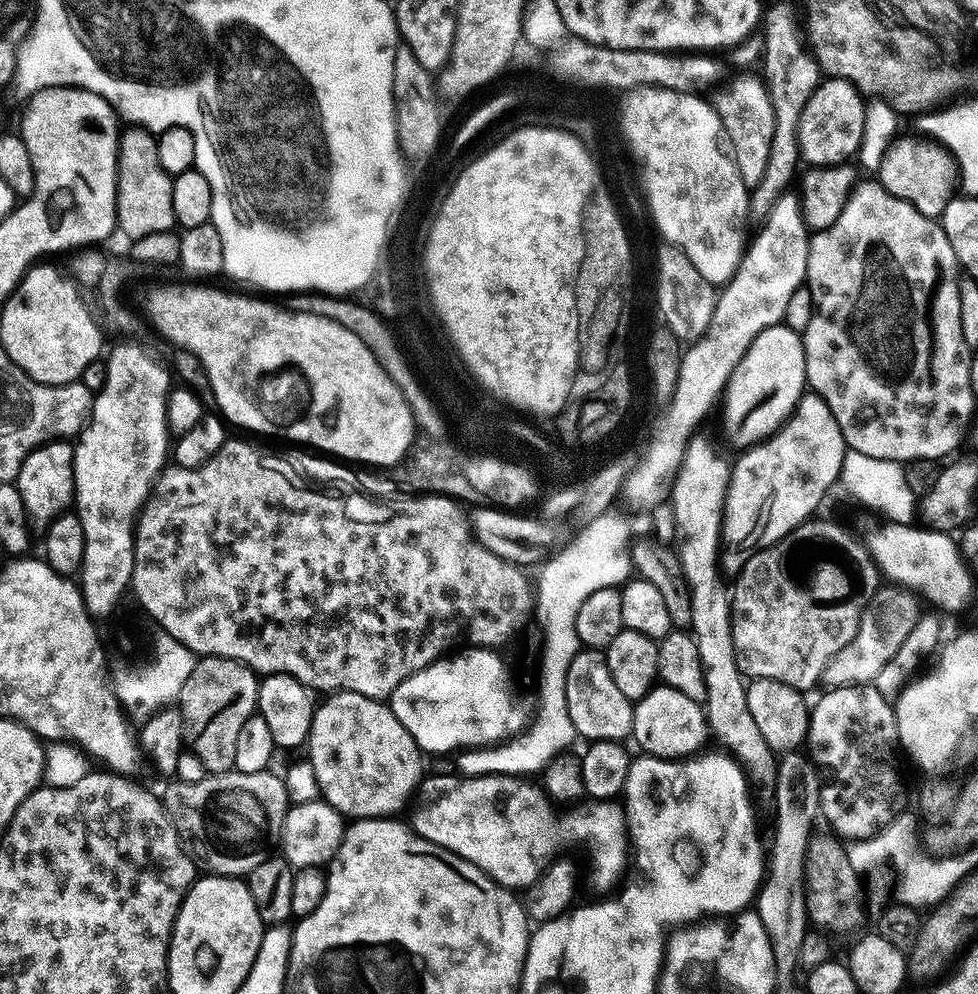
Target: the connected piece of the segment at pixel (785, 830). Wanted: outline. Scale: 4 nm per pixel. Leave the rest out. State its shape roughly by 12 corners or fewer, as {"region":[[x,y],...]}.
{"region":[[783,753],[754,910],[778,962],[810,933],[804,867],[822,776]]}

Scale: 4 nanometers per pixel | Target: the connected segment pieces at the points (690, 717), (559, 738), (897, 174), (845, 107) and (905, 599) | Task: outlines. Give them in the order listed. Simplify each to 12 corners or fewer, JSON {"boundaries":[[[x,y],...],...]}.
{"boundaries":[[[657,686],[635,701],[641,753],[679,760],[709,739],[705,709]],[[566,704],[527,730],[455,757],[465,776],[531,777],[578,740]],[[897,139],[878,183],[923,216],[943,217],[954,180],[943,151]],[[821,79],[798,124],[803,163],[851,161],[866,100]],[[903,586],[877,588],[829,689],[871,685],[920,620]]]}

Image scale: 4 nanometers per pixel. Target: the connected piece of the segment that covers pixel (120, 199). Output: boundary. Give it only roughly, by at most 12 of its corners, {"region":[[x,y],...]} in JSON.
{"region":[[156,136],[120,138],[116,222],[129,241],[173,231]]}

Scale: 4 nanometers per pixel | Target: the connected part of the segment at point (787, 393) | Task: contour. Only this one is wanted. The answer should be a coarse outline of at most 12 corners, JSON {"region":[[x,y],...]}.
{"region":[[801,333],[754,338],[724,396],[737,449],[792,415],[807,378]]}

